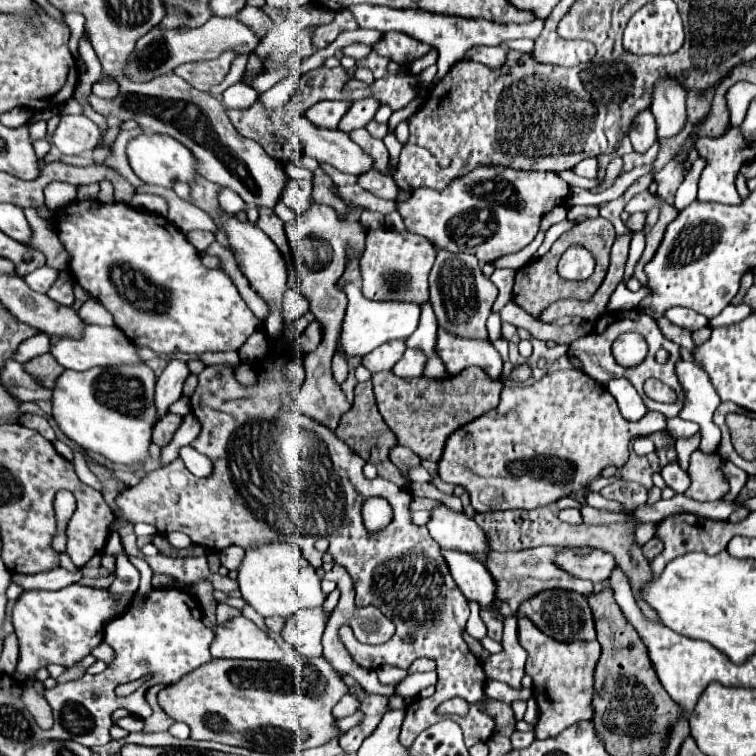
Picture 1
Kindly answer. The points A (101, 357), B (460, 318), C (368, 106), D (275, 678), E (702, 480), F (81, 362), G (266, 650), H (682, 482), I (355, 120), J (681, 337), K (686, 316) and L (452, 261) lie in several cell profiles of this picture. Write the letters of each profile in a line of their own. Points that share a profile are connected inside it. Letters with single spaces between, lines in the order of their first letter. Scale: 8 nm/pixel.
A F
B L
C I
D
E
G
H
J
K

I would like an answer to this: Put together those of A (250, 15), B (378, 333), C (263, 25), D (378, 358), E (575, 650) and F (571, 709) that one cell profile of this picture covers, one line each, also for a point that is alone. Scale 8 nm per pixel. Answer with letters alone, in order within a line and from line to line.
A C
B
D
E F

